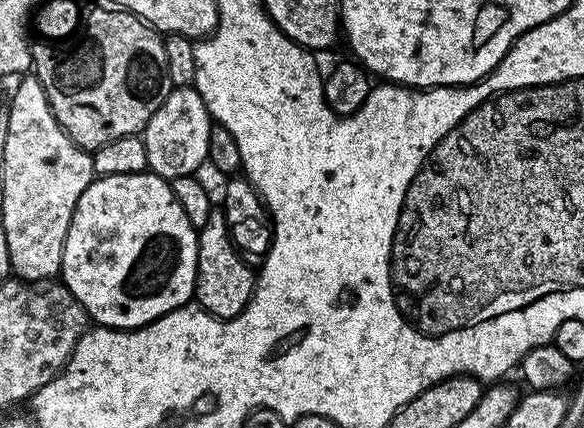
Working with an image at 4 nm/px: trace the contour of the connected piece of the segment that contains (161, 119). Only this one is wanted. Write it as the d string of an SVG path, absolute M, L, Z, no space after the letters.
M181 86L172 89L165 104L161 104L157 112L153 112L149 124L141 132L150 173L168 180L186 174L194 175L195 169L207 162L209 132L212 125L213 119L194 88Z

